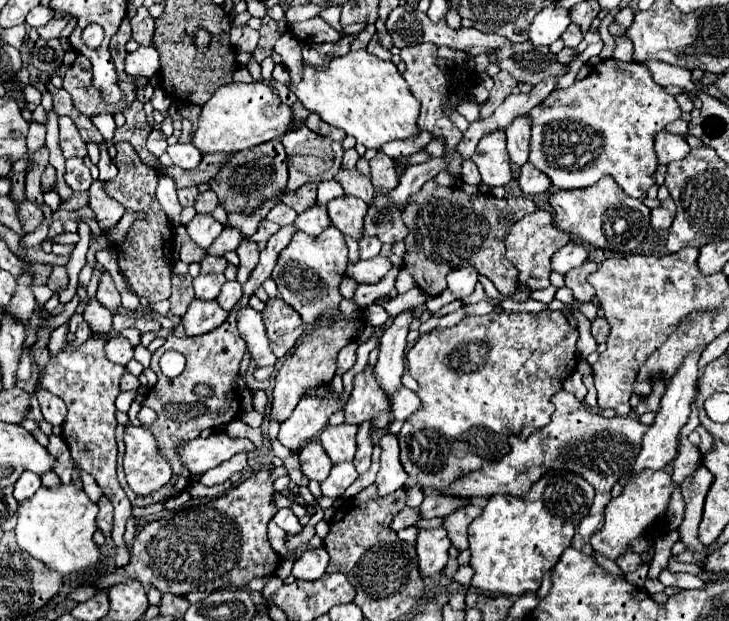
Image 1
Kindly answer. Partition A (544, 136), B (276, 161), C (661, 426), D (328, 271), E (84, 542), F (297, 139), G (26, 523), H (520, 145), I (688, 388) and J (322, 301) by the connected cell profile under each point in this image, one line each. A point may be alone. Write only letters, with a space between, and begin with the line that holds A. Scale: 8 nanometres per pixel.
A
B
C I
D J
E G
F
H

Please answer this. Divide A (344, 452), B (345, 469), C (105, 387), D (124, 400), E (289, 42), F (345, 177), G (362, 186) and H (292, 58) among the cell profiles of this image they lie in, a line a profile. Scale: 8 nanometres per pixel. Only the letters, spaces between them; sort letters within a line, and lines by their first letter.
A
B
C
D
E H
F G

